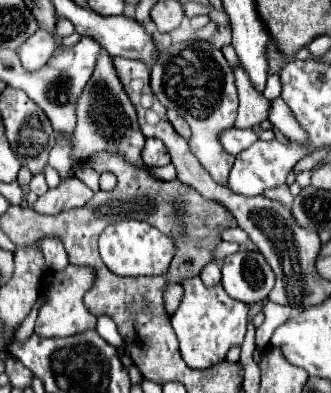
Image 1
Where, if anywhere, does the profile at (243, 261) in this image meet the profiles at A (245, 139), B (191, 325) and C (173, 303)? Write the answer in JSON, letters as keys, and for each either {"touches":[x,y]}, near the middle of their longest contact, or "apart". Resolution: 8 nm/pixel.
{"A":"apart","B":{"touches":[233,297]},"C":"apart"}

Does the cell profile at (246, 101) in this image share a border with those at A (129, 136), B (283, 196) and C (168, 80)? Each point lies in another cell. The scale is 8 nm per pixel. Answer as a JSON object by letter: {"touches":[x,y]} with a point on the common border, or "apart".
{"A":"apart","B":"apart","C":{"touches":[237,97]}}

